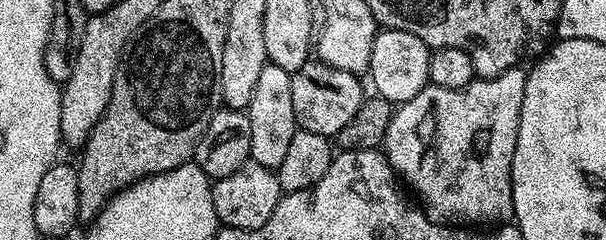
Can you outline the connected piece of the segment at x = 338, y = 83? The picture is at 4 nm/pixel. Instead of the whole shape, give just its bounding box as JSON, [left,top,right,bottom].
[290,61,366,137]

